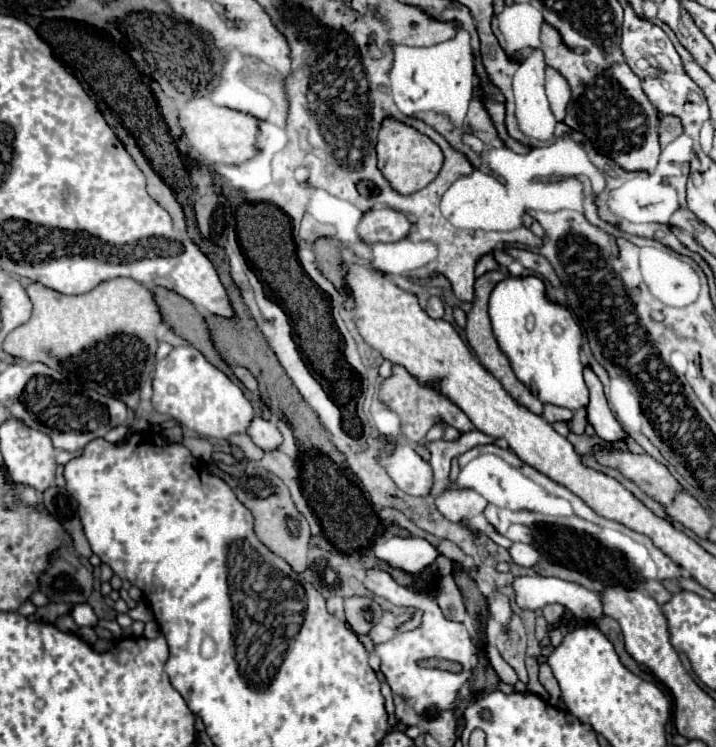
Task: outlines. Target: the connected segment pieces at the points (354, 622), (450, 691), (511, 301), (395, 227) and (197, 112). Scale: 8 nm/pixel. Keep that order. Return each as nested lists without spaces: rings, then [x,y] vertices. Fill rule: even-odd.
[[[351,596],[345,600],[345,614],[355,634],[369,634],[369,630],[381,620],[381,606],[369,596]]]
[[[369,570],[365,584],[371,592],[387,598],[389,602],[393,602],[397,606],[415,606],[425,612],[423,626],[419,630],[401,632],[393,640],[375,646],[375,654],[381,658],[381,672],[385,674],[385,680],[391,686],[393,694],[399,694],[405,700],[417,698],[417,704],[415,704],[417,712],[423,712],[427,708],[437,708],[437,710],[451,708],[451,704],[457,696],[457,690],[465,682],[465,674],[471,674],[471,668],[473,668],[471,654],[475,652],[475,646],[467,634],[467,628],[459,622],[445,620],[437,602],[431,602],[423,594],[415,594],[413,590],[399,586],[387,572]],[[437,660],[457,662],[461,668],[455,672],[443,670],[443,668],[439,668]]]
[[[509,276],[501,280],[489,300],[493,334],[513,366],[515,376],[545,404],[557,404],[579,410],[589,402],[589,390],[583,382],[583,364],[579,360],[581,328],[571,312],[547,298],[545,282],[539,276]]]
[[[377,208],[365,212],[361,218],[357,232],[367,244],[375,242],[397,242],[405,238],[411,230],[411,222],[407,214],[393,208]]]
[[[193,98],[179,114],[179,124],[189,138],[189,144],[207,160],[225,166],[237,166],[251,160],[257,150],[259,120],[251,114],[231,110],[225,106],[213,104],[209,98]]]

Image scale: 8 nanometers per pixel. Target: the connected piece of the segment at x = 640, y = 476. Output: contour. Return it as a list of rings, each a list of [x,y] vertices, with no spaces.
[[[597,448],[595,456],[601,464],[617,468],[625,478],[633,480],[645,494],[653,496],[663,506],[671,506],[675,496],[683,490],[681,484],[667,470],[667,466],[653,460],[649,454],[631,454],[613,448]]]

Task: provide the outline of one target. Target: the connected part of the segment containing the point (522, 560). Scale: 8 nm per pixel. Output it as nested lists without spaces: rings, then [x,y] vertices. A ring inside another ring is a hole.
[[[519,542],[509,548],[509,554],[515,564],[525,566],[525,568],[533,568],[541,560],[541,554],[537,552],[537,548],[533,548],[529,544],[519,544]]]

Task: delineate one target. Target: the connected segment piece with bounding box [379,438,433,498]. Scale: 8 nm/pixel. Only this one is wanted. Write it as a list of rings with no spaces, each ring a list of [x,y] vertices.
[[[405,438],[397,440],[397,448],[391,454],[379,454],[379,460],[403,492],[419,498],[427,498],[431,494],[433,470]]]

